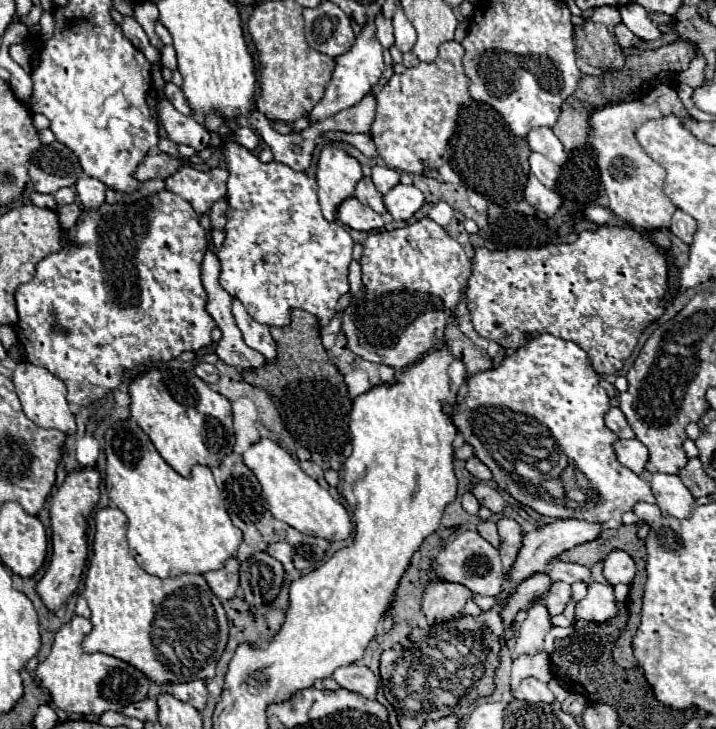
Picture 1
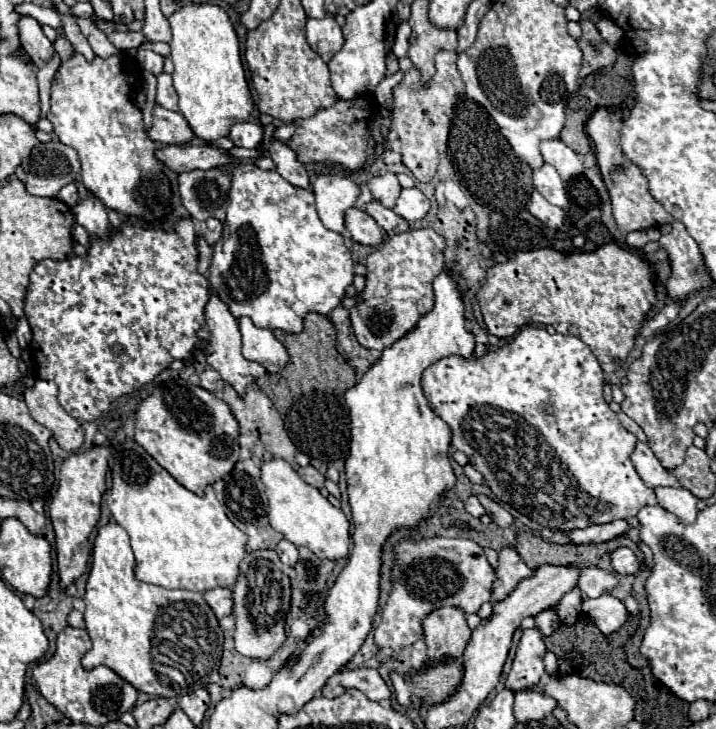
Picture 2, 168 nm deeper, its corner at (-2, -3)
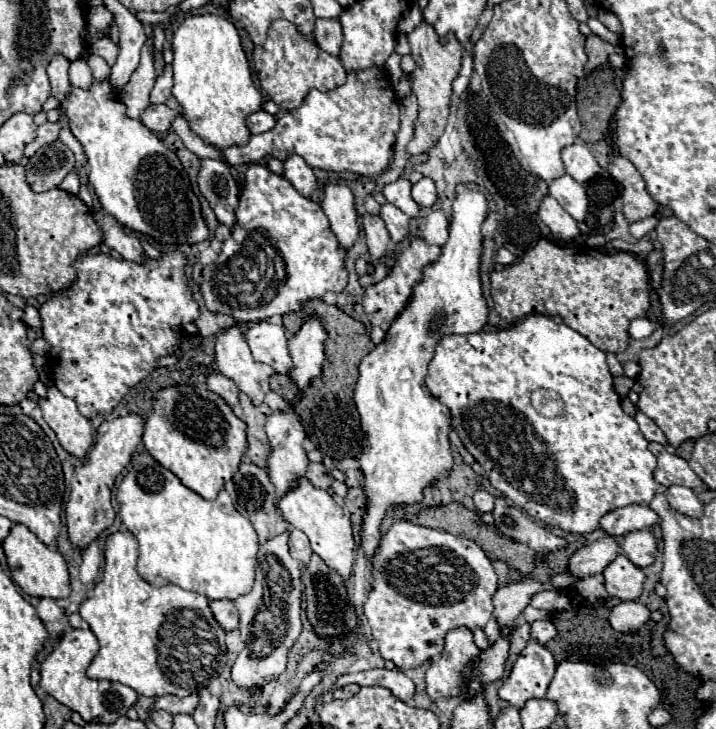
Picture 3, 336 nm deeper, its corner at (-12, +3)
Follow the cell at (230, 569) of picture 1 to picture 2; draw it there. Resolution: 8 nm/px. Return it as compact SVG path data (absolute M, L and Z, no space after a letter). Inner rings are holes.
M224 587L210 589L204 593L204 599L218 619L228 617L232 613L232 591L230 589L224 589Z

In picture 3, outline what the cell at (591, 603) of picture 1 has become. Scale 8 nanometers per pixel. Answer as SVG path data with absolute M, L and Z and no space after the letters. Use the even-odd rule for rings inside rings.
M620 601L610 611L610 625L620 633L634 633L648 621L648 617L650 611L646 605L638 601Z

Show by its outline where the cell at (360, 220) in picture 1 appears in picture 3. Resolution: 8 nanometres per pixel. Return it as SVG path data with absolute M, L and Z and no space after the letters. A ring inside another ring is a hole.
M372 213L362 215L362 225L364 225L364 233L366 233L368 251L370 251L372 259L378 261L386 253L386 245L390 243L388 229L386 229L382 217L380 215L372 215Z

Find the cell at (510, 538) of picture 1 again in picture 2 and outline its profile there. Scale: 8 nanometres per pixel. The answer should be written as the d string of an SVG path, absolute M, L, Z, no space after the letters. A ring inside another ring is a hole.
M504 547L498 555L498 563L500 565L496 567L492 603L506 599L506 595L510 595L522 579L532 575L532 571L526 567L526 563L522 563L520 555L514 551L514 547Z

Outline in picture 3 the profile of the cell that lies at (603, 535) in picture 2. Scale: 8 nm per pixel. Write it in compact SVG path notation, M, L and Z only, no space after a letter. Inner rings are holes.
M626 505L606 513L600 519L600 529L612 537L624 537L630 531L652 527L658 515L646 505Z

